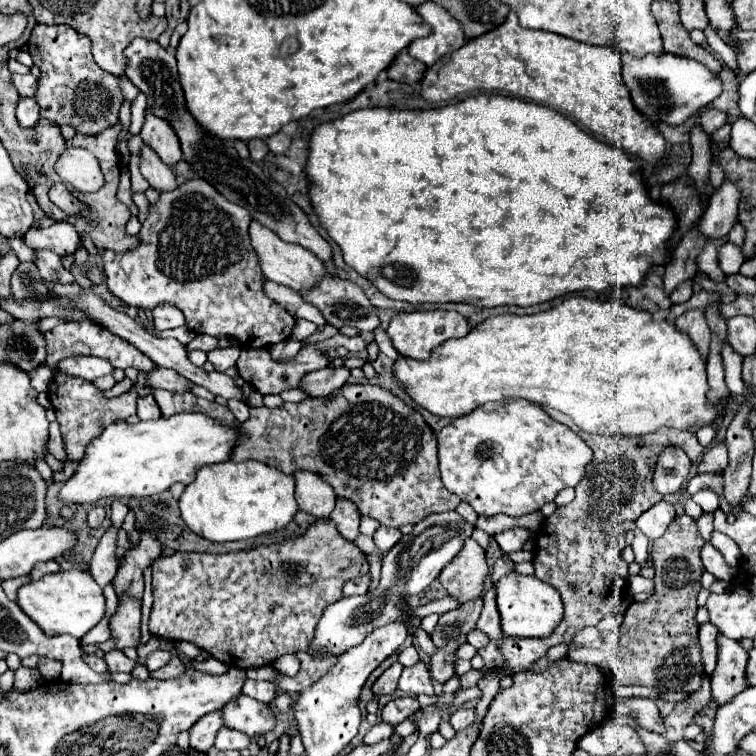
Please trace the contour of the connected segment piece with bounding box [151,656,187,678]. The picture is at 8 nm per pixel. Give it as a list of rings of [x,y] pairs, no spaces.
[[[173,656],[163,670],[151,672],[151,678],[177,678],[177,676],[183,676],[185,670],[187,670],[187,666],[177,656]]]

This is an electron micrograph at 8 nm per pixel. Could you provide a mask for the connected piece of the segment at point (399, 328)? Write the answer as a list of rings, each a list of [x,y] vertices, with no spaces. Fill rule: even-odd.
[[[429,310],[429,312],[399,312],[391,318],[387,334],[395,346],[395,350],[401,356],[407,358],[417,358],[417,360],[425,360],[429,358],[429,352],[433,348],[437,348],[439,344],[443,344],[449,338],[459,338],[465,336],[469,332],[469,324],[467,320],[459,314],[459,312],[451,312],[451,310]]]

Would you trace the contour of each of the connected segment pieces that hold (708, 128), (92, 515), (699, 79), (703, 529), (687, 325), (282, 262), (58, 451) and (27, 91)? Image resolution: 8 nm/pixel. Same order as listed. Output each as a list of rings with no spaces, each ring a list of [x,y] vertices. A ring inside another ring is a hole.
[[[707,110],[701,114],[701,120],[699,120],[699,126],[703,126],[703,132],[711,138],[721,126],[725,124],[725,114],[719,112],[719,110]]]
[[[93,506],[89,510],[89,526],[91,528],[101,528],[103,520],[105,520],[105,510],[101,506]]]
[[[647,54],[637,58],[633,68],[625,70],[623,64],[623,82],[631,92],[631,100],[635,108],[651,122],[651,124],[669,124],[681,126],[693,114],[705,110],[719,94],[721,80],[719,74],[711,74],[703,64],[675,54]]]
[[[703,512],[703,516],[697,520],[699,532],[701,532],[701,536],[705,538],[705,542],[709,542],[709,536],[711,536],[711,532],[713,532],[713,524],[711,524],[711,518],[713,518],[713,512]]]
[[[689,310],[689,312],[685,312],[683,316],[679,316],[675,320],[675,326],[677,326],[679,332],[685,332],[691,338],[691,342],[695,344],[695,348],[701,352],[701,356],[707,358],[711,332],[709,332],[709,326],[705,322],[703,310]]]
[[[251,220],[249,236],[251,236],[251,246],[255,248],[255,252],[259,256],[259,266],[263,270],[265,278],[269,278],[269,280],[275,280],[279,284],[285,284],[285,286],[301,292],[301,290],[313,288],[317,284],[317,280],[327,274],[325,264],[315,254],[311,254],[307,248],[281,240],[279,236],[275,236],[275,232],[271,232],[267,226],[259,224],[257,220]]]
[[[57,421],[50,424],[49,427],[49,441],[48,447],[50,453],[59,461],[65,462],[66,454],[65,448],[62,440],[62,435],[60,432],[60,427]]]
[[[11,74],[11,82],[15,84],[17,92],[21,96],[35,96],[35,90],[37,90],[37,78],[33,74],[27,74],[27,76],[21,76],[21,74]]]

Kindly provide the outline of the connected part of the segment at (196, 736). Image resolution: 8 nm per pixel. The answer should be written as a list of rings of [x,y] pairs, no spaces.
[[[211,712],[207,716],[203,716],[203,720],[197,720],[193,724],[193,728],[189,730],[191,736],[191,746],[199,752],[207,752],[213,742],[215,742],[215,734],[217,730],[223,726],[223,712]]]

